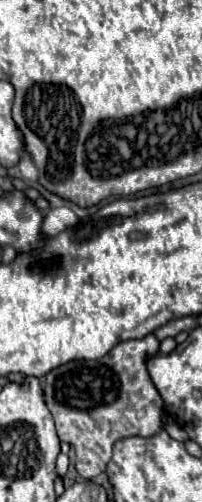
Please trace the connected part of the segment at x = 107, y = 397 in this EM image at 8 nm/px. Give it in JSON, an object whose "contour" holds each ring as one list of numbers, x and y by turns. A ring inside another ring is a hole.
{"contour":[[147,335,145,339,131,339,121,341,115,345,111,353,97,361,71,361,67,365,61,365,47,373,45,377,45,399,47,407,55,419,57,433,61,441,67,441,75,447,77,459,75,467,77,473,85,479,93,479,99,473,105,471,107,463,113,455,113,445,125,437,153,437,163,429,161,415,163,415,163,397,159,395,157,387,153,385,149,371,147,371,147,359,155,357,159,353,159,341,155,335]]}

